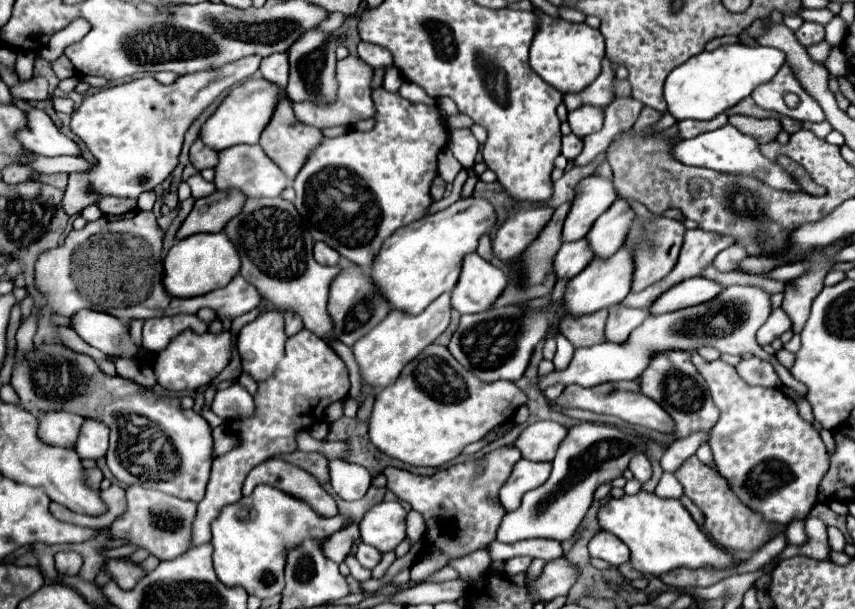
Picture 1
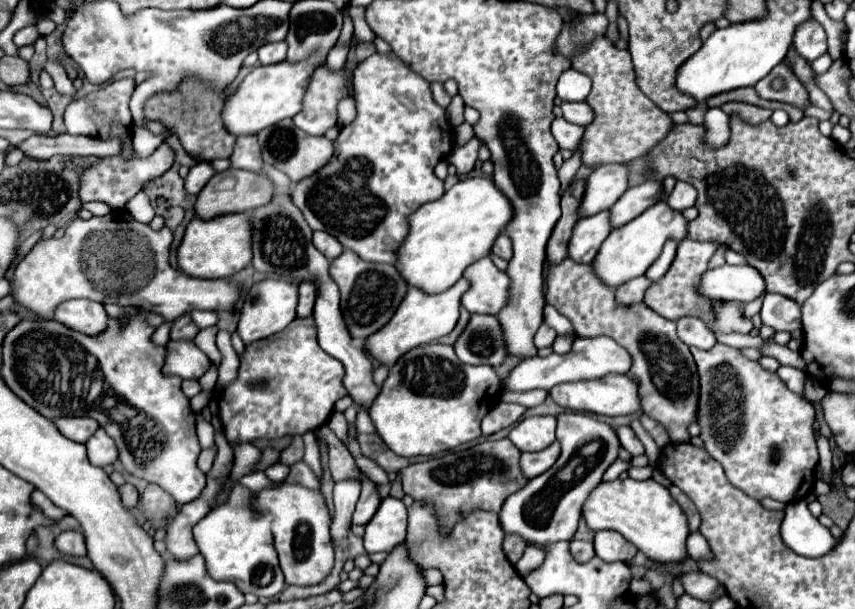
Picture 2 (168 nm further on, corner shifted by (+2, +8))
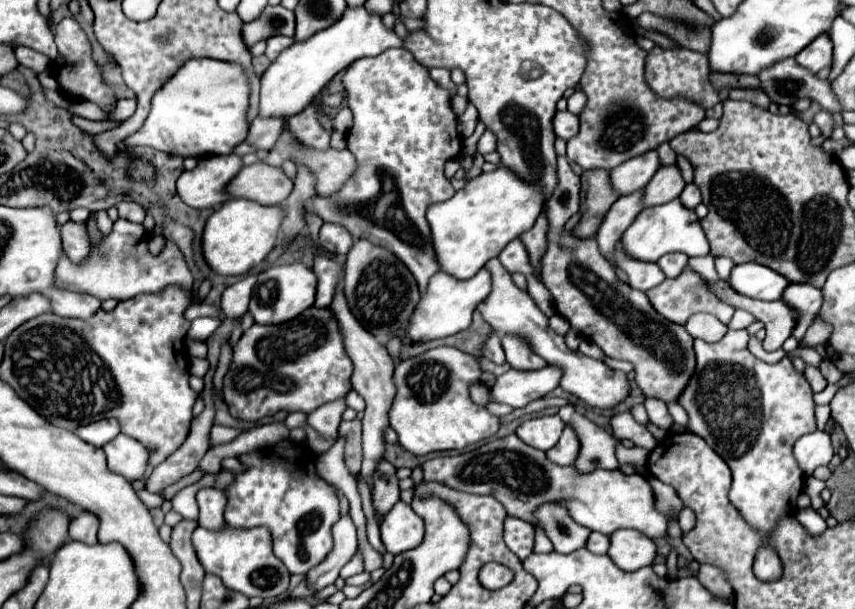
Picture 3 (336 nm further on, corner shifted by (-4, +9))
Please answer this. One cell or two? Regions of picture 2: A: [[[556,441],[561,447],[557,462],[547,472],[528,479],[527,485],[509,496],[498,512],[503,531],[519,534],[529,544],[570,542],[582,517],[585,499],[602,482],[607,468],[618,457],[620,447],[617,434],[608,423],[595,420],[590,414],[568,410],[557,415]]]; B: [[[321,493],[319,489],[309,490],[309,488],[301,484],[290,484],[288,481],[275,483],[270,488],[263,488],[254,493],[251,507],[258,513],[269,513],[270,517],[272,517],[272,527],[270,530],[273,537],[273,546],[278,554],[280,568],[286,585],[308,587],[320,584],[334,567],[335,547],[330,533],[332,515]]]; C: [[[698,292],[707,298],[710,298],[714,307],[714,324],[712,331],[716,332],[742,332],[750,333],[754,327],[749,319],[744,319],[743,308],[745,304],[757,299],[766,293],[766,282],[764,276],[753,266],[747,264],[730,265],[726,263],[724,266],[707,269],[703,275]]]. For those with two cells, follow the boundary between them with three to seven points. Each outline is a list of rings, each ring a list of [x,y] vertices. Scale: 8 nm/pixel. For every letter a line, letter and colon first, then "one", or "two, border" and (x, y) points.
A: one
B: one
C: two, border (712, 301), (738, 299), (743, 304)

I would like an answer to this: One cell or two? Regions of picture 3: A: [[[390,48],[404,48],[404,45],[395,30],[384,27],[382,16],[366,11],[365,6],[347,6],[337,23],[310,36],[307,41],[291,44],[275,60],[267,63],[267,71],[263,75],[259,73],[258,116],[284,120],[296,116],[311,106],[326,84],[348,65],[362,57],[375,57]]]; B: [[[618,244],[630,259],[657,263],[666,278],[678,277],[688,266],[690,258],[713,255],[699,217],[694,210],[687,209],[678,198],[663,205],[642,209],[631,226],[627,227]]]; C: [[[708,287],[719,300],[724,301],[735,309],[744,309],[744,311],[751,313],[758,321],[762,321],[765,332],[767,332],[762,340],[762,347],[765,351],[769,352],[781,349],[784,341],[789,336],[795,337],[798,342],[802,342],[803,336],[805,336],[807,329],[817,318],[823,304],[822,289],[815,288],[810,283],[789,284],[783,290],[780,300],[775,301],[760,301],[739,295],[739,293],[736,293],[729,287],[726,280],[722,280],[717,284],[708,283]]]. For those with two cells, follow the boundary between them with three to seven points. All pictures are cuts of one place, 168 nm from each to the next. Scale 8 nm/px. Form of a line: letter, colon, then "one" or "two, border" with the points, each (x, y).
A: one
B: two, border (690, 257), (683, 252), (667, 252), (656, 262)
C: two, border (780, 300), (794, 313), (795, 321), (791, 331), (792, 335)

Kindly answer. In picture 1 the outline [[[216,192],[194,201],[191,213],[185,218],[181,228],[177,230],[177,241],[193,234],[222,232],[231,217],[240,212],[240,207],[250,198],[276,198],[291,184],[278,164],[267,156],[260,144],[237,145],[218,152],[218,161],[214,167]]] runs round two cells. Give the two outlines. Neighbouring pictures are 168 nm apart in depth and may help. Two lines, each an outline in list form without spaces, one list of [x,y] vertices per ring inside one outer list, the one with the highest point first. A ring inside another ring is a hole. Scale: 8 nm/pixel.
[[[260,144],[237,145],[225,148],[218,152],[218,161],[214,167],[215,180],[213,184],[220,192],[238,191],[245,199],[250,198],[276,198],[291,184],[278,164],[267,156]]]
[[[216,190],[209,196],[193,201],[191,213],[177,230],[177,241],[193,234],[222,232],[228,220],[240,212],[240,207],[246,199],[238,191]]]

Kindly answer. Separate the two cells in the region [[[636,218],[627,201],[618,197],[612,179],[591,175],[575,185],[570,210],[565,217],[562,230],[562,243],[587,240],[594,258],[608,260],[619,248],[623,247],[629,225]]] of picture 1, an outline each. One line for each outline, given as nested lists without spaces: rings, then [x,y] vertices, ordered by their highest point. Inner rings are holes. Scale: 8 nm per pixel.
[[[591,175],[580,180],[575,185],[570,210],[565,217],[562,243],[584,239],[598,216],[609,209],[615,200],[618,200],[618,193],[612,179]]]
[[[618,197],[614,204],[595,220],[587,240],[594,258],[608,260],[619,248],[623,247],[624,239],[627,237],[629,225],[636,218],[632,208],[627,201]]]

